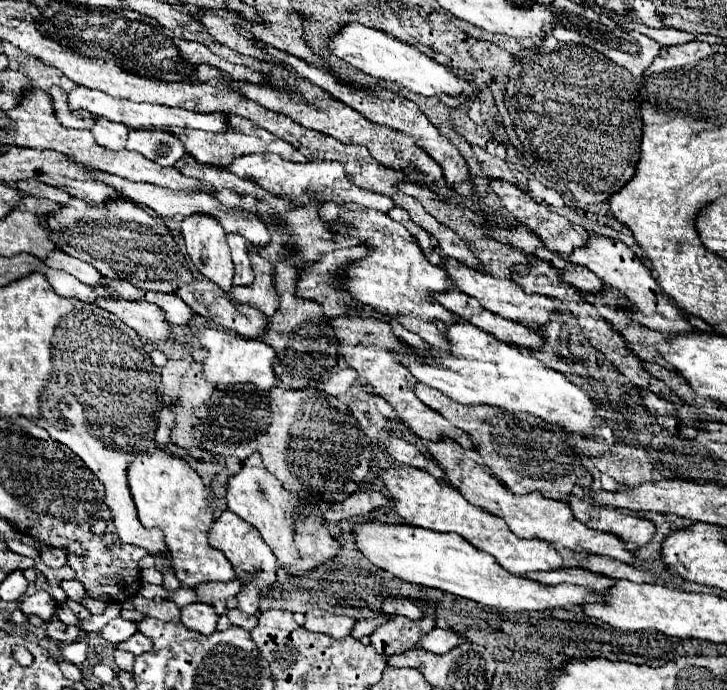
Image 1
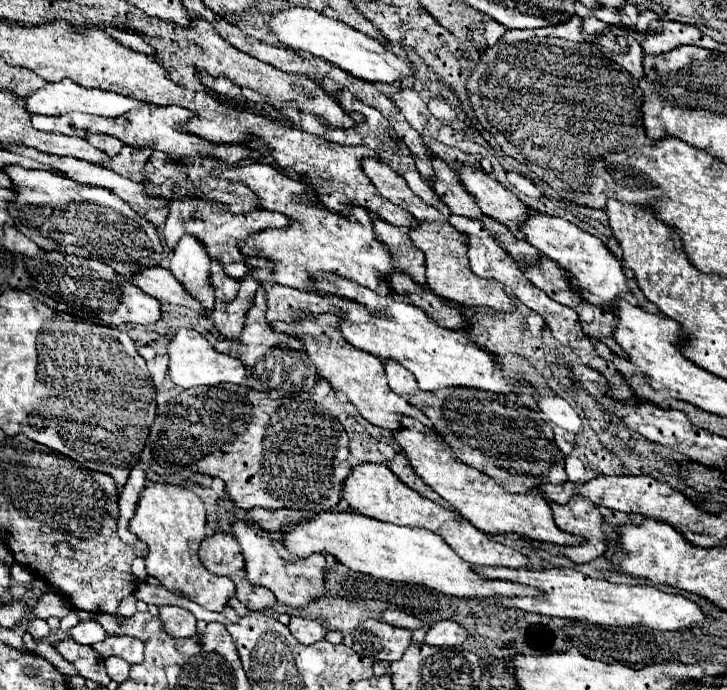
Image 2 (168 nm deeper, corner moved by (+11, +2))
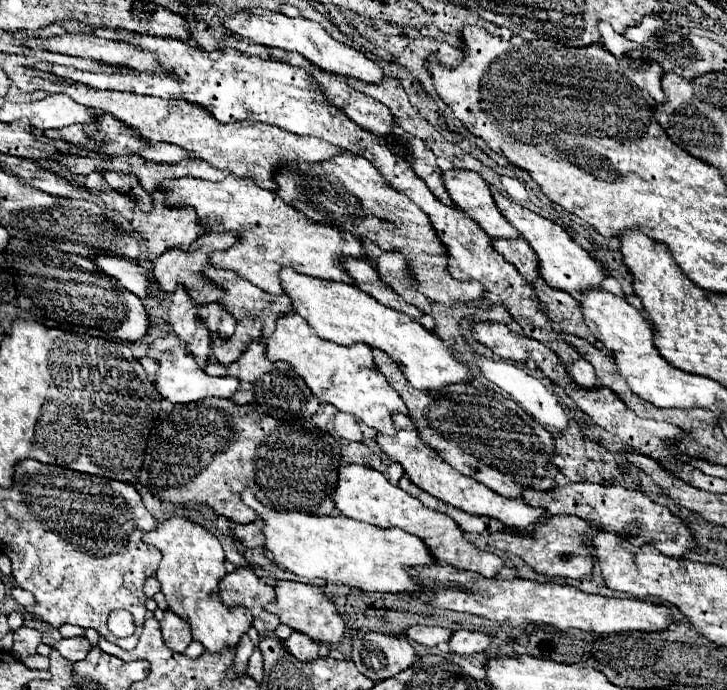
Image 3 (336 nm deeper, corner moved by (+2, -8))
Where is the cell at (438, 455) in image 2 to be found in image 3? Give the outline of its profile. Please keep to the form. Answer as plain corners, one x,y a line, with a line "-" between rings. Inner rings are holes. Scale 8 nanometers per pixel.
393,414
393,426
397,430
395,436
385,436
385,434
377,434
377,442
381,446
383,452
387,452
395,462
399,462
405,468
405,474
411,478
413,484
417,484
421,490
429,492
431,496
467,512
473,516
487,516
487,518
495,518
499,520
505,528
513,528
513,530
527,530
529,526
535,524
535,520
541,520
543,516
547,516
547,510
543,508
533,508
529,506
523,498
511,500
511,498
503,498
497,492
493,492
491,488
479,484
477,480
459,474
453,466
449,466
431,446
425,446
419,430
411,424
411,418
405,414

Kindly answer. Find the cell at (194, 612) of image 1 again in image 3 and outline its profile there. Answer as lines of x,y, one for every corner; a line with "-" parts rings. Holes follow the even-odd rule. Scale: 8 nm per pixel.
167,610
165,620
161,622
161,632
163,632
165,644
173,652
185,652
185,648
193,642
189,622
185,622
181,616
173,614
171,610

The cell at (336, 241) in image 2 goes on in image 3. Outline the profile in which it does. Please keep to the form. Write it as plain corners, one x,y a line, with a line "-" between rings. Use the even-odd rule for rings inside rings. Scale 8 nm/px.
229,174
221,182
177,178
163,182
161,190
167,196
167,204
193,206
207,230
235,230
237,234
241,234
241,240
233,248
213,252
211,264
215,268
235,270
239,276
247,278
249,282
253,282
269,294
285,292
279,278
281,266
291,266
295,272
307,276
353,284
353,278
349,278
349,274
345,274
343,270
345,266
341,266
343,258
367,258
361,238
345,230
311,222
309,218
305,218
305,214
293,210
287,202
283,202
277,192
259,188
251,178
233,178
233,174

